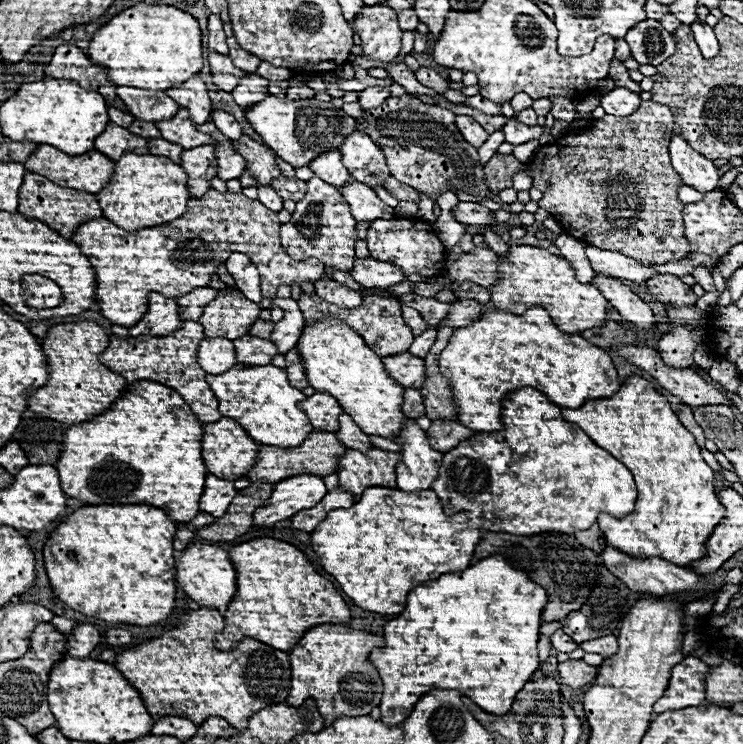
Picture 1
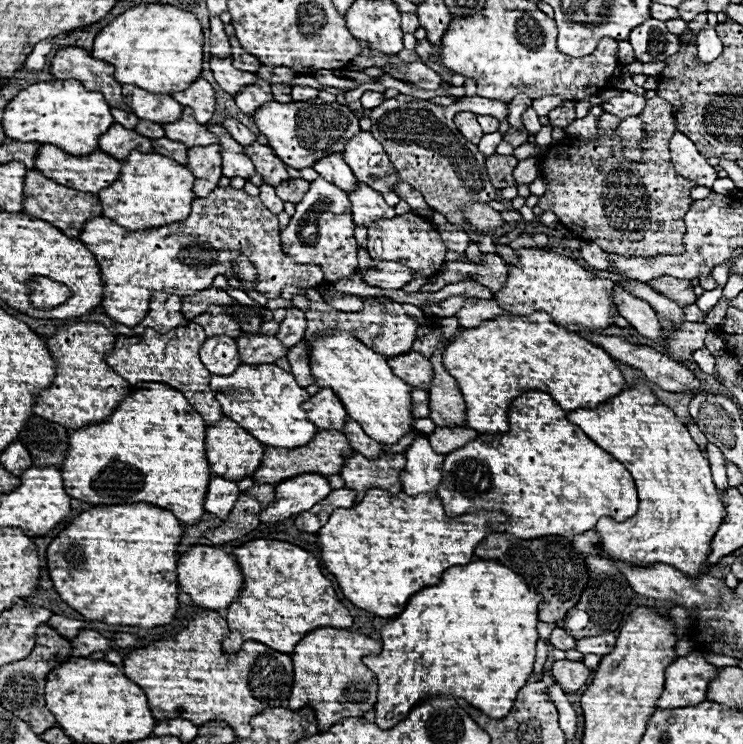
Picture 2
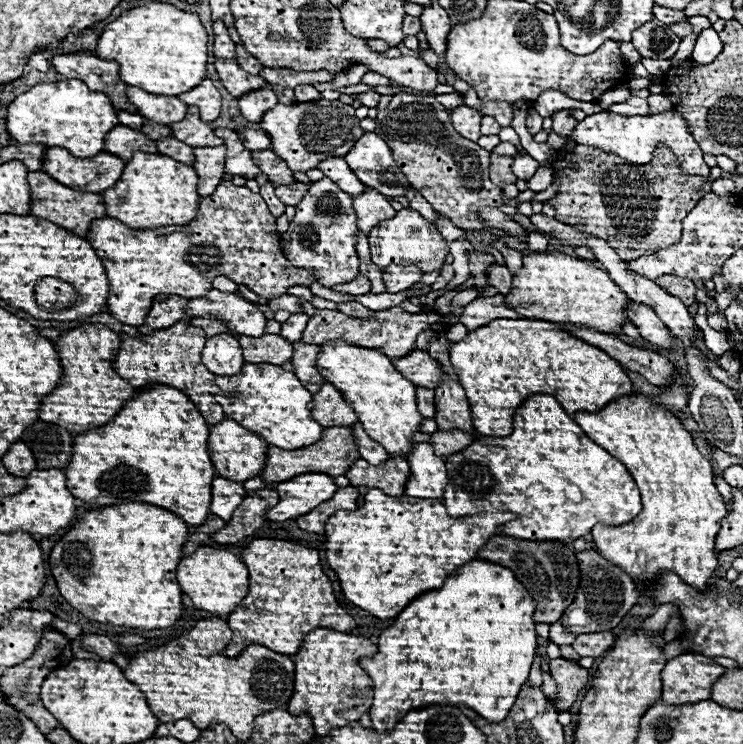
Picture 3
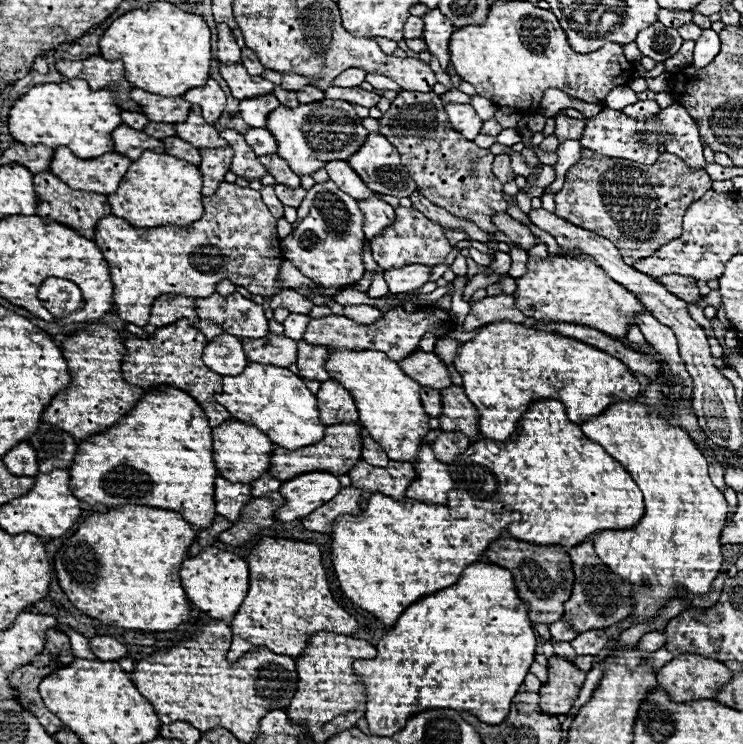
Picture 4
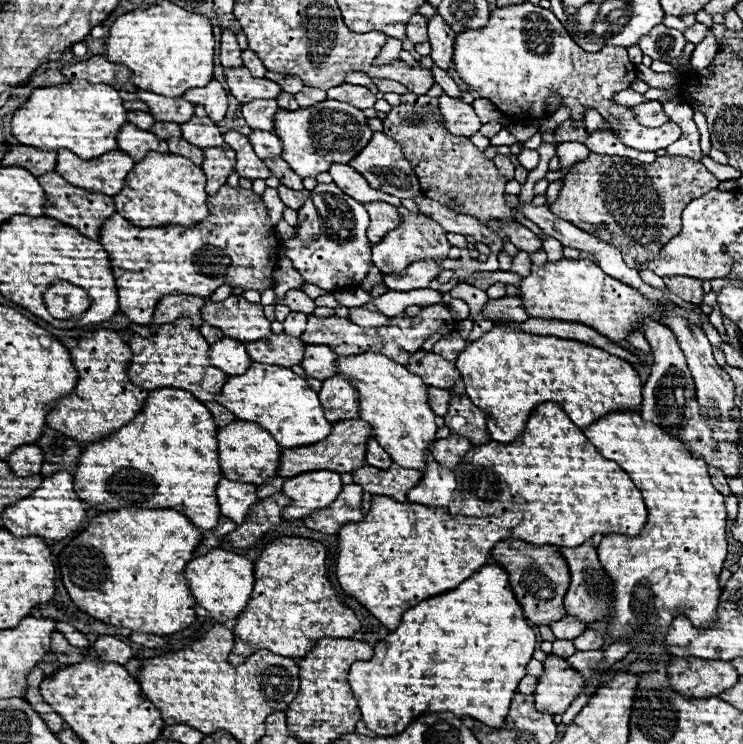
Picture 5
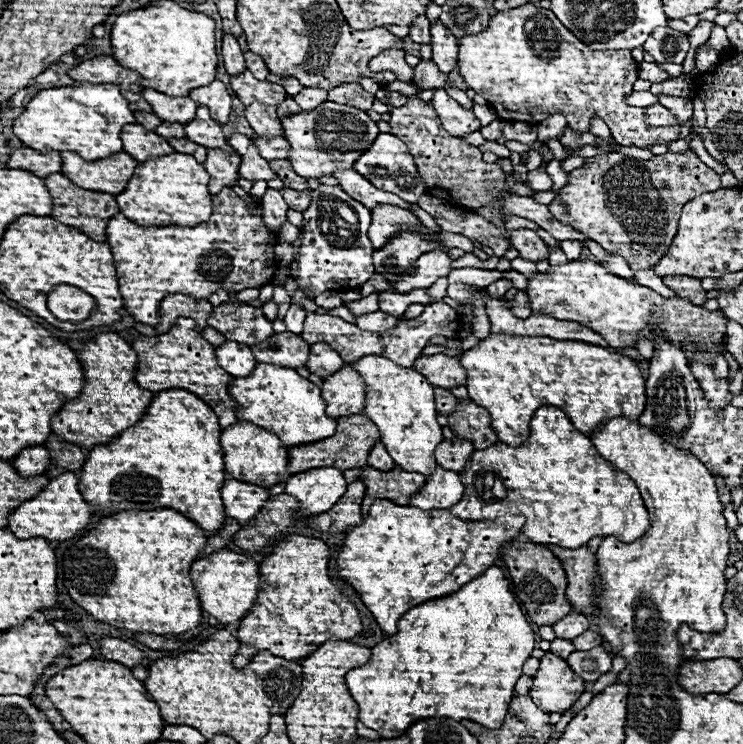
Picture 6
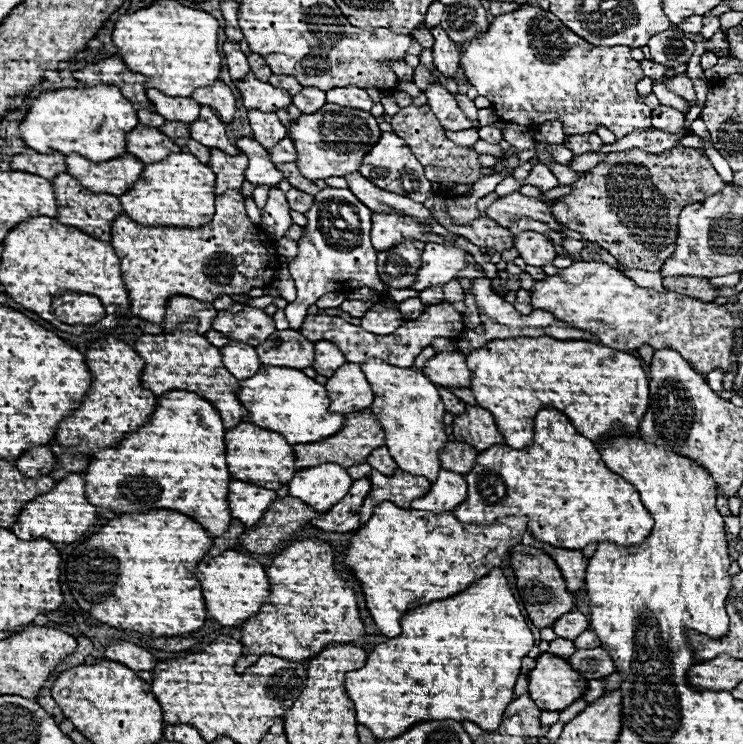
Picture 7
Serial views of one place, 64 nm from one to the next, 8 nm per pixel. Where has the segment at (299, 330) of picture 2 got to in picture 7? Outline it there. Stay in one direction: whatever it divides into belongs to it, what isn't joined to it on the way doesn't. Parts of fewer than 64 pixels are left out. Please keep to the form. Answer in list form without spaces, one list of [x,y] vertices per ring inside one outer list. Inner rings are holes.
[[[326,188],[316,194],[314,206],[308,210],[306,218],[308,224],[304,226],[304,234],[298,240],[298,256],[288,262],[288,270],[296,282],[297,297],[292,304],[284,309],[289,328],[300,330],[306,317],[306,310],[316,304],[316,300],[328,292],[348,292],[354,288],[372,288],[376,294],[386,294],[388,286],[384,286],[376,272],[376,250],[370,244],[370,216],[372,210],[368,210],[350,190],[342,188]]]

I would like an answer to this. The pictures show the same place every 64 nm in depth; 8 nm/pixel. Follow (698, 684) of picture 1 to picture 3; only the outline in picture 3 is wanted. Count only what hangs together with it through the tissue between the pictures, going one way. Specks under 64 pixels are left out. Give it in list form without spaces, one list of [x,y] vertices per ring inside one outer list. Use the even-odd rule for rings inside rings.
[[[680,654],[670,660],[662,678],[662,700],[666,704],[694,704],[710,700],[714,682],[726,672],[724,666],[702,654]]]

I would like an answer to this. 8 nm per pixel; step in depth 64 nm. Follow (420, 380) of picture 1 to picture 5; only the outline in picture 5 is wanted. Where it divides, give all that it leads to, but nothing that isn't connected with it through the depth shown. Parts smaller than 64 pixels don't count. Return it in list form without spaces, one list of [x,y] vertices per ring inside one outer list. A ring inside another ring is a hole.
[[[420,350],[416,352],[408,366],[408,370],[412,370],[414,374],[420,374],[420,378],[424,378],[424,382],[428,382],[428,386],[440,386],[446,390],[452,390],[456,380],[460,380],[460,370],[456,368],[454,362],[444,360],[438,354]]]

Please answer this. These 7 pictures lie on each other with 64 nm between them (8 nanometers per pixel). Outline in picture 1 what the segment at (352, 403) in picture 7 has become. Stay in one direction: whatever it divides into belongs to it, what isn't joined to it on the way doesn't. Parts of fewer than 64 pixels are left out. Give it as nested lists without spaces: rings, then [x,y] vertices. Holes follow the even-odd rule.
[[[316,392],[314,396],[300,402],[300,410],[308,414],[314,430],[338,430],[338,416],[342,414],[342,408],[332,394]]]

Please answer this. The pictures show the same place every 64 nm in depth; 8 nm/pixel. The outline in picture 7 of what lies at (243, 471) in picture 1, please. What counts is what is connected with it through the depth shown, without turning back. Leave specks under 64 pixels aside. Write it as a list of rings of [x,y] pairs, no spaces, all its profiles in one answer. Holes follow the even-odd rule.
[[[242,422],[236,430],[228,430],[224,434],[226,442],[226,462],[234,480],[242,480],[248,484],[256,484],[262,488],[280,488],[288,484],[296,472],[296,458],[292,456],[292,446],[284,442],[284,436],[278,432],[262,430],[254,424]]]

